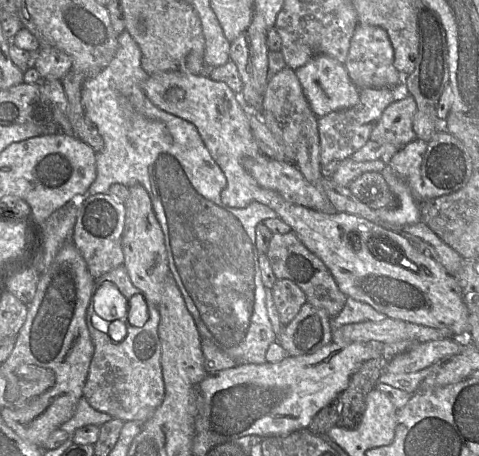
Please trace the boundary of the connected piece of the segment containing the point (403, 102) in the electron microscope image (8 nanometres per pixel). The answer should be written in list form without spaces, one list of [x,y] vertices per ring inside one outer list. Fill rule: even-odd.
[[[409,92],[400,93],[384,110],[373,128],[370,139],[378,143],[389,143],[398,150],[416,140],[413,117],[417,111],[415,99]]]

